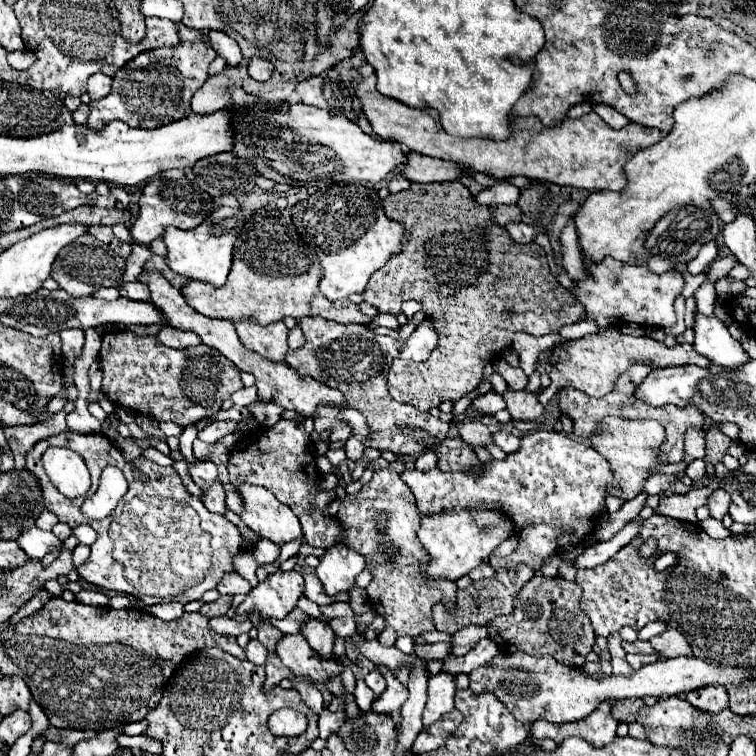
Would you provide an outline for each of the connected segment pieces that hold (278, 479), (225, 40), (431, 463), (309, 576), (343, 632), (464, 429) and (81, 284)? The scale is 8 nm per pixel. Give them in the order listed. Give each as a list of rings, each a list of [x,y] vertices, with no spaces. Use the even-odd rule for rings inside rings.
[[[280,419],[270,429],[259,429],[256,439],[249,438],[243,450],[230,454],[227,468],[234,489],[237,489],[238,481],[244,478],[252,485],[266,485],[266,489],[272,491],[278,501],[290,505],[296,517],[300,517],[308,545],[328,549],[340,541],[340,521],[334,515],[328,515],[328,505],[336,499],[336,491],[320,487],[320,473],[316,469],[312,441],[300,423]]]
[[[210,31],[208,39],[210,39],[212,49],[214,49],[220,57],[226,59],[228,67],[238,67],[238,63],[242,61],[242,53],[240,53],[238,43],[236,43],[232,37],[228,37],[228,35],[222,33],[222,31]]]
[[[424,451],[418,459],[416,459],[416,469],[418,471],[422,471],[422,469],[432,469],[432,467],[436,467],[436,455],[432,453],[432,451]]]
[[[302,573],[302,577],[304,577],[304,583],[306,583],[304,595],[306,595],[310,601],[314,601],[314,603],[318,603],[318,605],[326,605],[326,603],[334,603],[334,601],[348,601],[348,593],[340,593],[340,595],[336,595],[336,597],[328,597],[328,595],[324,593],[324,589],[322,589],[320,579],[318,579],[314,573]]]
[[[346,617],[346,619],[330,619],[326,621],[328,627],[338,635],[338,637],[348,637],[356,631],[356,623],[352,617]]]
[[[454,415],[452,417],[452,423],[458,427],[458,433],[460,437],[470,445],[470,447],[476,447],[476,445],[490,445],[492,443],[492,433],[488,431],[488,427],[478,421],[478,419],[472,419],[472,421],[458,421],[458,417]]]
[[[82,235],[72,245],[66,245],[56,261],[52,263],[52,279],[60,285],[60,289],[72,293],[72,297],[90,297],[98,289],[104,287],[116,287],[122,281],[126,269],[126,259],[120,257],[114,249],[108,249],[102,241],[98,241],[94,235]]]

